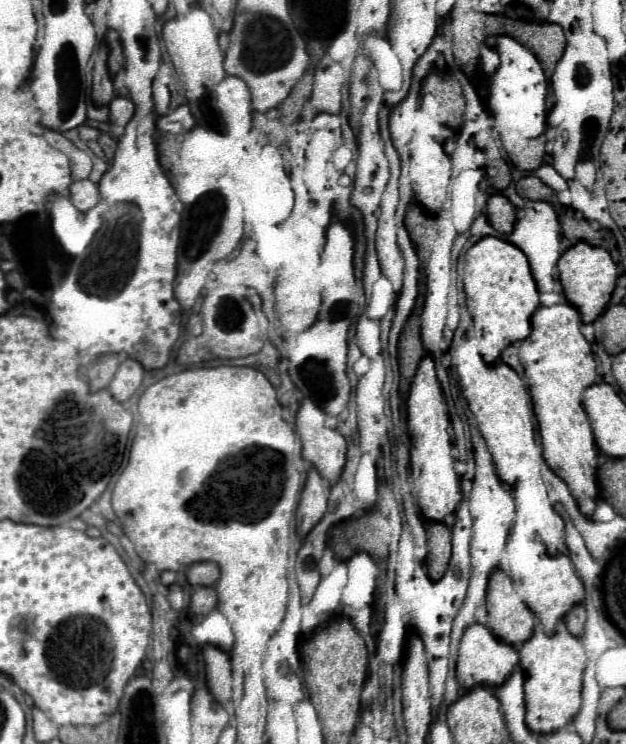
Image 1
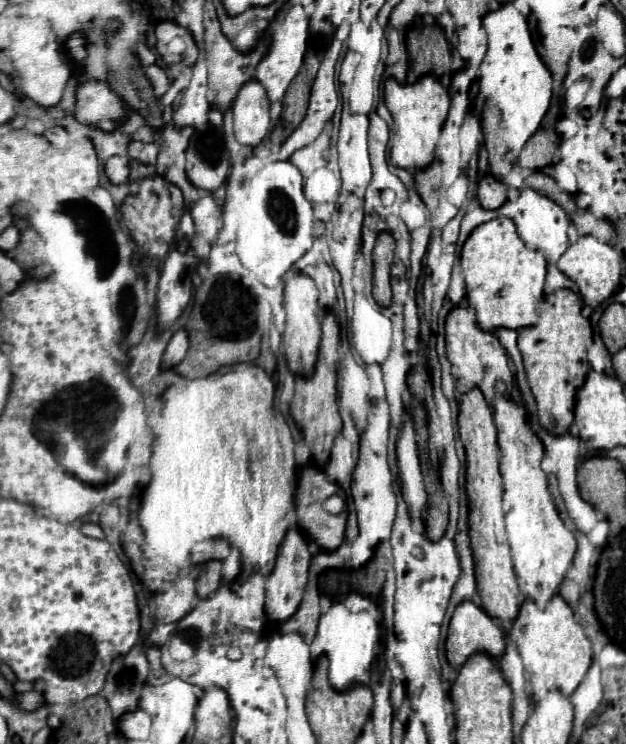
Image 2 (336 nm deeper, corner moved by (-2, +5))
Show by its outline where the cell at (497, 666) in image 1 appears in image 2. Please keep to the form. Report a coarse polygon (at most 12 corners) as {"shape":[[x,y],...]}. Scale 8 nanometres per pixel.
{"shape":[[462,601],[448,627],[446,659],[460,667],[472,653],[504,651],[488,613]]}

